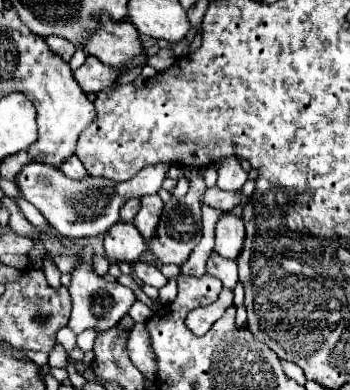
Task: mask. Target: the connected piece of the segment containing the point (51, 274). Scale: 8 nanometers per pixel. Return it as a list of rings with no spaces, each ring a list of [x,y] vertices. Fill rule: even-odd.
[[[53,262],[44,263],[44,274],[47,280],[47,283],[53,287],[58,288],[60,284],[61,273],[55,266]]]

